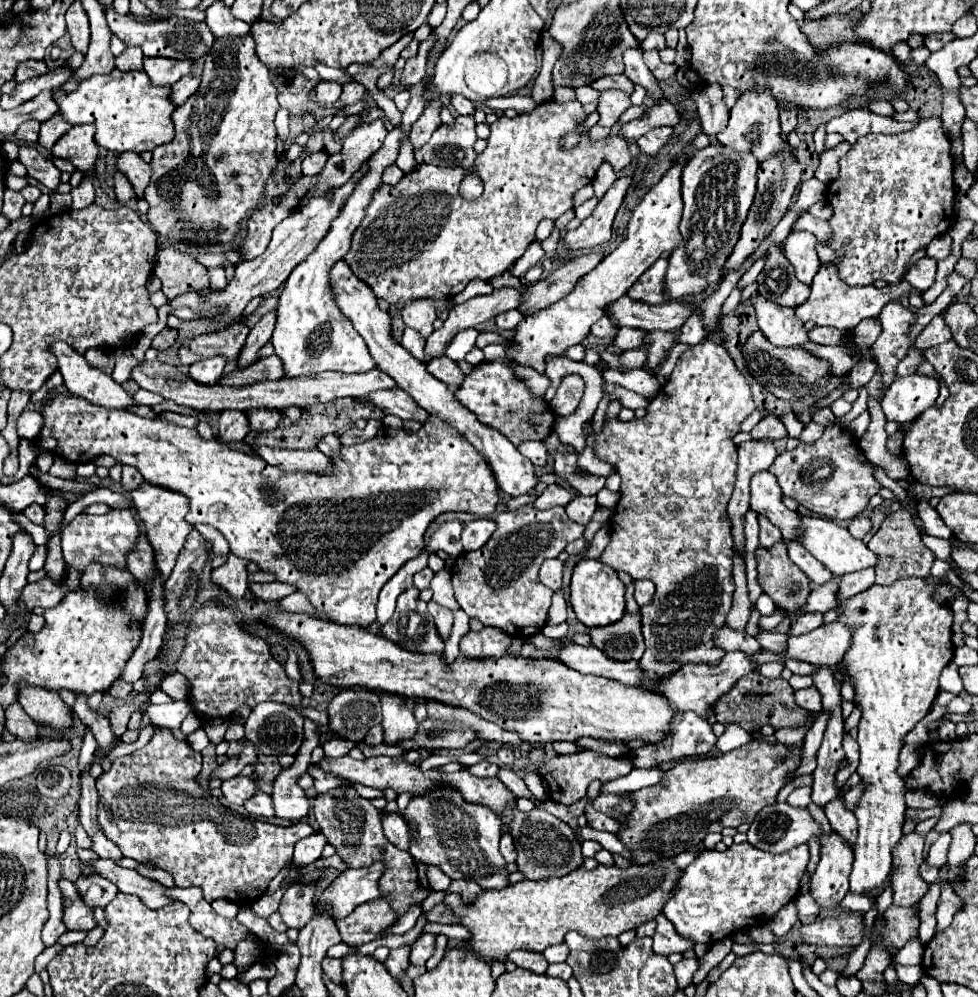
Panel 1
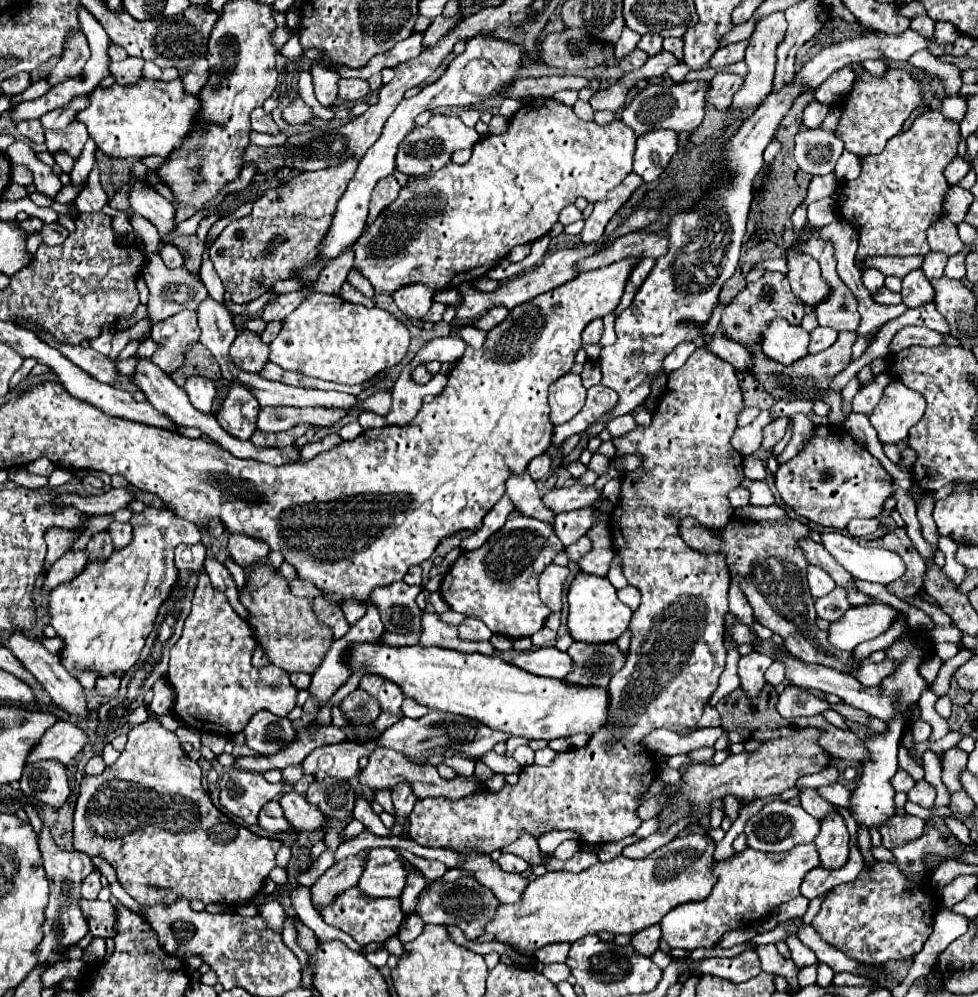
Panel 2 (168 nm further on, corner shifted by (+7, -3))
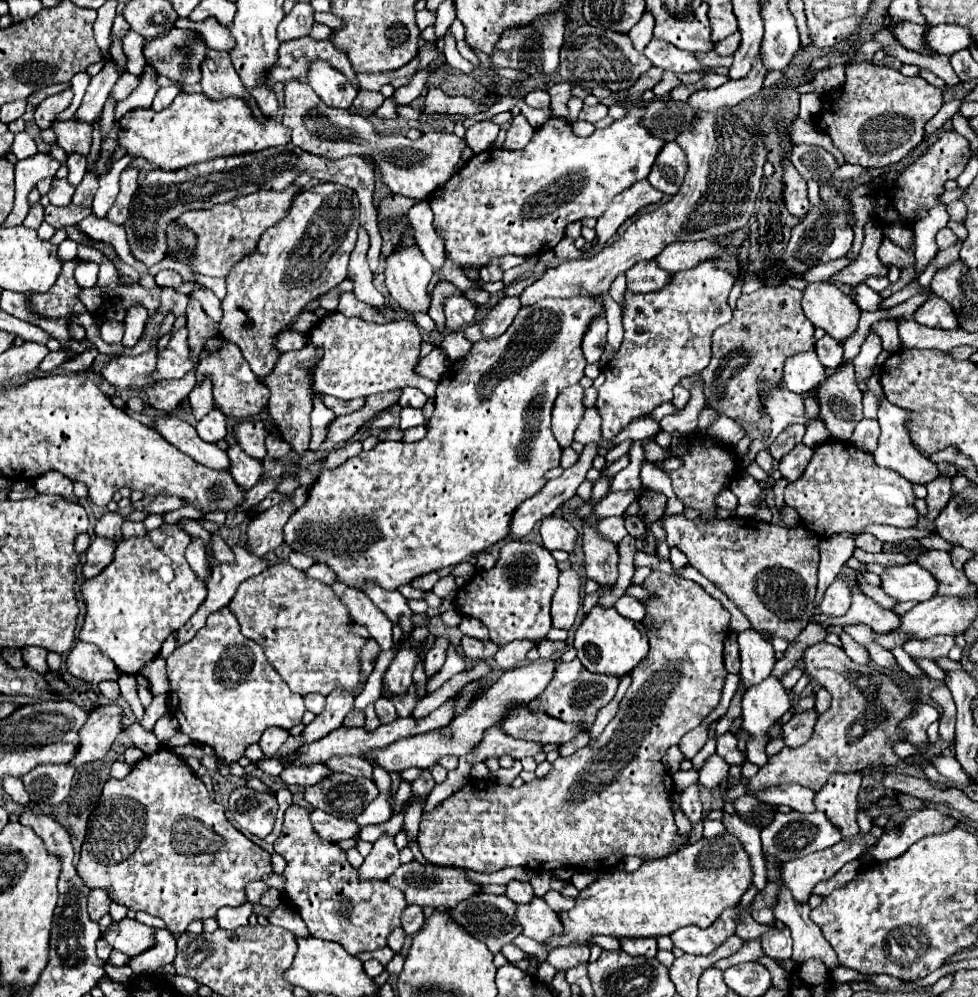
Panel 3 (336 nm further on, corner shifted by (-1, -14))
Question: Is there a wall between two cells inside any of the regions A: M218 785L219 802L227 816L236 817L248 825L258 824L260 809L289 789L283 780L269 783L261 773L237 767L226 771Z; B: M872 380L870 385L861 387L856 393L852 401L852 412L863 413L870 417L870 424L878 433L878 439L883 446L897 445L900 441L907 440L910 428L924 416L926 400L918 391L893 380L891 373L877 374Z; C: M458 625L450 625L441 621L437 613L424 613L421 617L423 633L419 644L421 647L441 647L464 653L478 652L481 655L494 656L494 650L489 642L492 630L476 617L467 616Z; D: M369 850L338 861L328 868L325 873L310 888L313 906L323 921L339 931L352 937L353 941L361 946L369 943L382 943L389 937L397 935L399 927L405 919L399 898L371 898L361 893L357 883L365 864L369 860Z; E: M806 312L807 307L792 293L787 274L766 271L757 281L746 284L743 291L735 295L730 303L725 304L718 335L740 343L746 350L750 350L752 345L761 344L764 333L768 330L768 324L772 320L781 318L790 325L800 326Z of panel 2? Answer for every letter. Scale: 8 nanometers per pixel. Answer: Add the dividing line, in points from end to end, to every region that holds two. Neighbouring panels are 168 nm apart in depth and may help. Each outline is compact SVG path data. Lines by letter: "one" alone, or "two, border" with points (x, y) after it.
A: one
B: two, border (892, 379), (884, 387), (883, 396), (869, 415)
C: two, border (457, 627), (458, 635), (463, 639), (488, 641)
D: two, border (356, 886), (347, 888), (330, 904), (316, 909)
E: one

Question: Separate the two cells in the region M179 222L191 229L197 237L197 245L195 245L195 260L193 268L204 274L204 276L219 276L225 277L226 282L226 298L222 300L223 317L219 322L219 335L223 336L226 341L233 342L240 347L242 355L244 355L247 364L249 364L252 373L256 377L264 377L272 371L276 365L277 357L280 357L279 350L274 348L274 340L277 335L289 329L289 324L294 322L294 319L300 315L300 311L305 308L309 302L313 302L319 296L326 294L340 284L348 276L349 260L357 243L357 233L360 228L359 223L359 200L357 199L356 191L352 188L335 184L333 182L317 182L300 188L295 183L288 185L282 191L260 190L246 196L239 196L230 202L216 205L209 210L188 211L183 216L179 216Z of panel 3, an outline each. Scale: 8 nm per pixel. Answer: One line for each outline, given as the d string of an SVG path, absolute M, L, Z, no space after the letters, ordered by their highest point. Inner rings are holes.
M317 182L307 185L307 187L300 188L297 194L294 195L292 203L289 204L285 216L281 217L280 221L273 224L271 228L267 228L262 233L261 238L257 241L257 245L253 247L252 252L246 254L234 267L230 269L228 276L225 276L226 282L226 298L222 300L223 317L219 322L219 335L223 336L226 341L233 342L240 347L242 355L244 355L247 364L249 364L252 373L256 377L264 377L272 371L276 365L277 357L280 357L279 350L274 348L274 340L277 335L289 329L289 324L294 322L294 319L300 315L300 311L305 308L309 302L313 302L319 296L326 294L340 284L348 276L349 260L357 243L357 233L360 228L359 223L359 200L357 199L356 191L352 188L343 186L342 184L335 184L333 182Z
M292 183L282 191L260 190L246 196L239 196L230 202L216 205L209 210L188 211L179 216L179 222L191 229L197 237L195 245L195 260L193 268L204 276L228 276L234 267L246 254L252 252L253 247L262 233L285 216L289 204L300 187Z

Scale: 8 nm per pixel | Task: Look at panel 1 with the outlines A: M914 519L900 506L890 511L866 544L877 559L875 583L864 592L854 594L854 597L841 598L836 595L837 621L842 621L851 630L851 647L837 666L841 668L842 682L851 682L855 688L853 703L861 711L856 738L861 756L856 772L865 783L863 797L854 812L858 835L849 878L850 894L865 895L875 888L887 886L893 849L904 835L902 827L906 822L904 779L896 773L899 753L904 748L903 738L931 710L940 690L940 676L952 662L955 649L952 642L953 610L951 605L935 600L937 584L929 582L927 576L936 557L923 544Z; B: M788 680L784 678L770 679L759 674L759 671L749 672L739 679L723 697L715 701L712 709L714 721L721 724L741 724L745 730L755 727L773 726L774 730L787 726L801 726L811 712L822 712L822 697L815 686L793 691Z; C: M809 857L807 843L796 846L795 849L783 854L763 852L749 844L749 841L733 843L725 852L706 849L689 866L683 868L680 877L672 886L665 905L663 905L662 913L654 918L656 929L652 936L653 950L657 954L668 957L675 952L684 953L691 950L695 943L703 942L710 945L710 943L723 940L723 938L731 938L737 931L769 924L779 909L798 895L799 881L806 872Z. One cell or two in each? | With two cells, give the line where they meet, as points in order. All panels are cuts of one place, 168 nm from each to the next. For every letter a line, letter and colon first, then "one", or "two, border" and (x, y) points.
A: two, border (926, 577), (907, 576), (896, 579), (890, 584), (875, 583)
B: two, border (794, 692), (794, 701), (800, 707), (810, 712)
C: two, border (661, 913), (671, 922), (673, 928), (681, 936), (688, 938), (694, 943)

